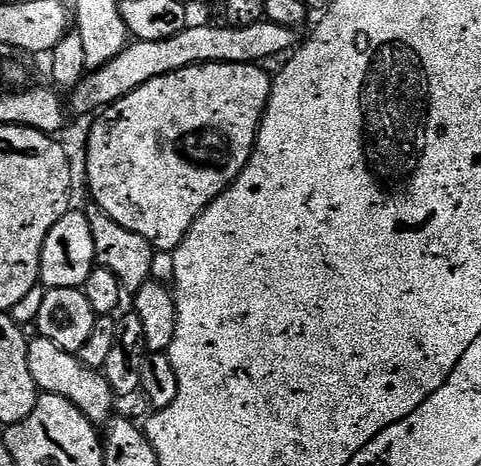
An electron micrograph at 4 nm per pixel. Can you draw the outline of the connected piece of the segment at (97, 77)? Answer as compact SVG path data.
M268 22L246 28L212 28L209 24L196 24L175 34L175 38L159 42L133 40L118 56L111 58L107 66L92 69L81 85L73 89L71 99L74 110L96 113L163 74L178 72L196 64L261 64L272 56L284 57L299 44L298 33L294 29Z

